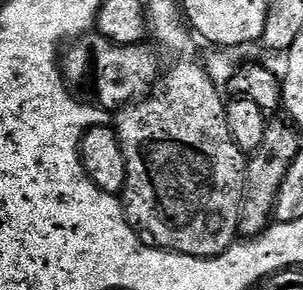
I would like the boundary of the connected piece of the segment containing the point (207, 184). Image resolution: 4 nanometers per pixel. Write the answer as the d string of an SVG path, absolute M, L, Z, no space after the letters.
M180 60L169 72L167 69L162 87L155 95L115 113L114 127L122 154L126 154L126 186L122 193L124 216L132 229L155 247L208 260L237 243L248 160L230 134L222 92L221 96L211 74L198 61Z

